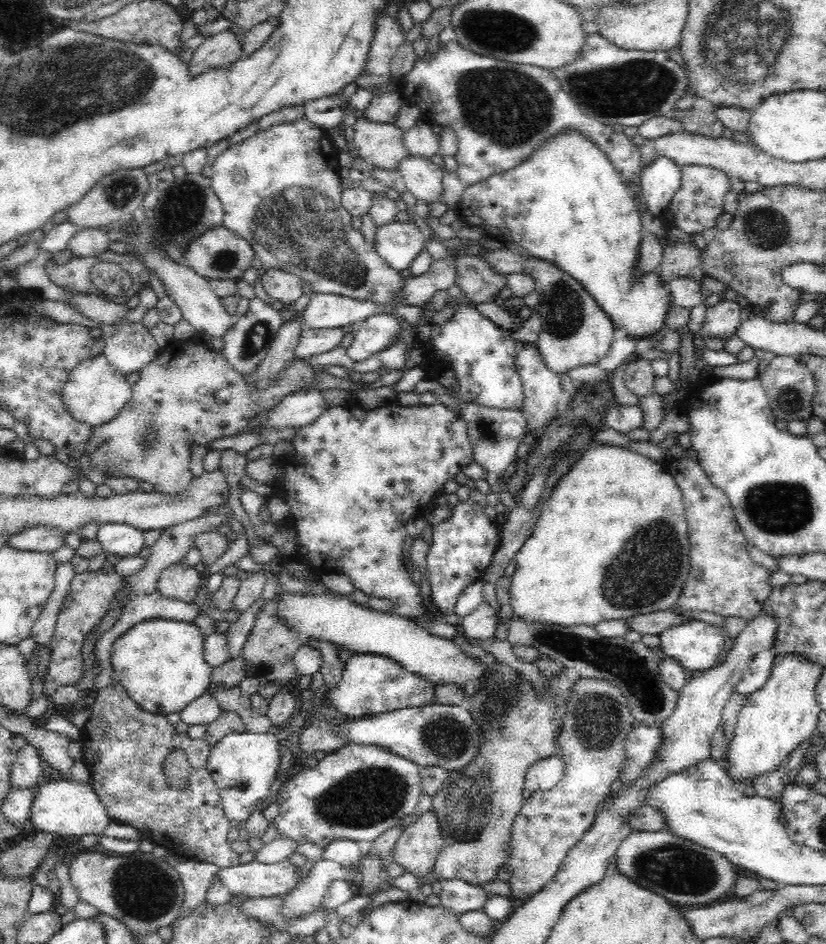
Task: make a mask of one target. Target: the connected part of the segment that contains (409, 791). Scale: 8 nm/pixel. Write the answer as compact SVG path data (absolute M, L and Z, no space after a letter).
M348 743L328 752L314 768L302 768L281 786L275 801L279 814L270 822L276 826L279 836L289 838L298 845L314 843L324 850L332 840L351 840L364 846L374 843L383 832L398 826L406 815L415 813L422 794L421 774L415 762L392 754L381 746Z

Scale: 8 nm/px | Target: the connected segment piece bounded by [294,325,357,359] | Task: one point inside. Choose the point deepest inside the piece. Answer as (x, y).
(312, 342)

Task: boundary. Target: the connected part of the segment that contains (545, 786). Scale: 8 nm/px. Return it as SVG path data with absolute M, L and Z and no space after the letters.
M559 754L532 763L525 774L525 788L531 791L547 791L555 787L564 776L565 766Z

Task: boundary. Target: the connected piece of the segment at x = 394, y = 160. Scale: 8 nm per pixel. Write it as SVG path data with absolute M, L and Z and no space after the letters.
M364 116L353 124L353 140L360 158L380 169L399 170L399 160L410 155L396 125L372 122Z

